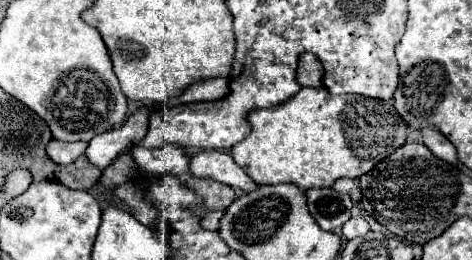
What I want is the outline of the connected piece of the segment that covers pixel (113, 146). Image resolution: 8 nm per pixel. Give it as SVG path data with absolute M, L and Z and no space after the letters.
M141 107L123 123L123 127L111 129L93 137L85 151L87 159L101 171L107 169L121 151L137 145L145 137L149 115L151 115L151 109Z

